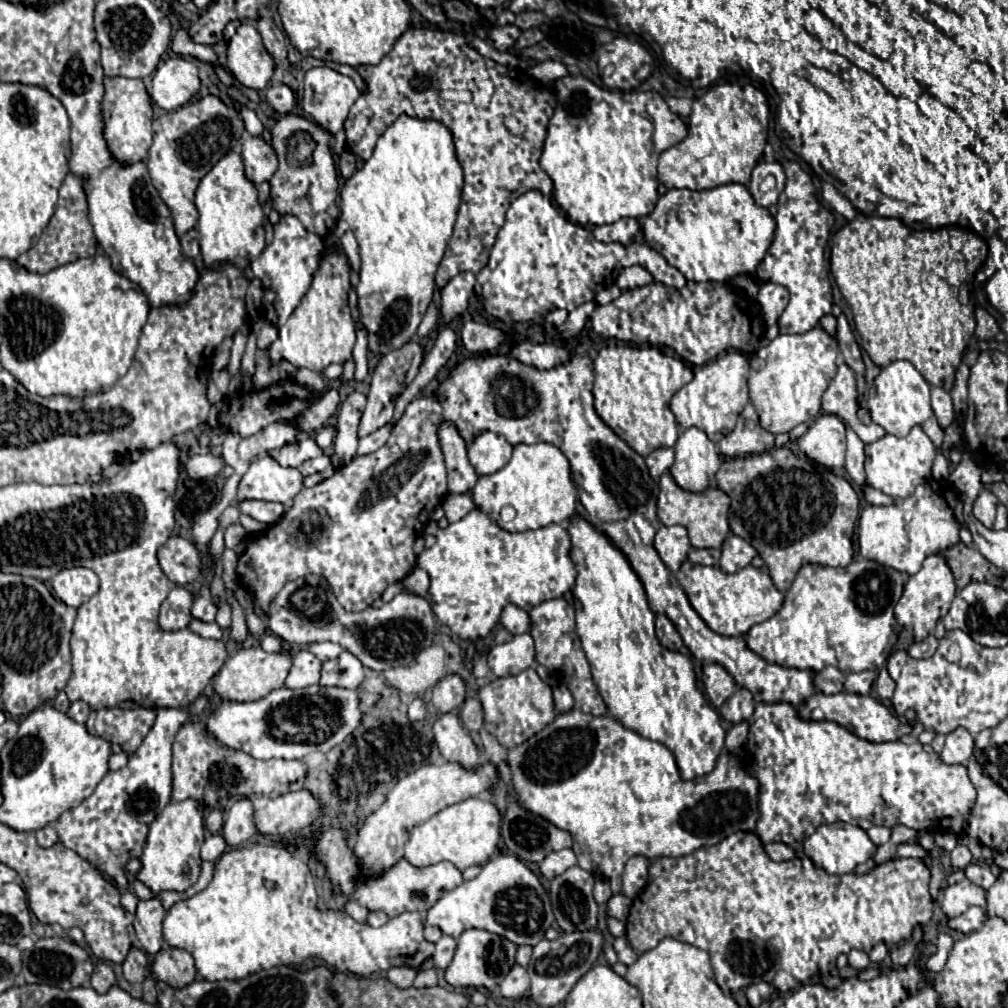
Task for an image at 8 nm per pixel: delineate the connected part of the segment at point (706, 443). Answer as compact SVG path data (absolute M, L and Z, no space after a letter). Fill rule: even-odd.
M688 428L680 434L680 438L674 446L674 452L676 452L676 460L670 468L670 474L676 480L676 484L688 492L704 492L710 486L710 480L714 478L714 474L718 472L718 468L722 464L718 452L716 452L716 446L698 428Z

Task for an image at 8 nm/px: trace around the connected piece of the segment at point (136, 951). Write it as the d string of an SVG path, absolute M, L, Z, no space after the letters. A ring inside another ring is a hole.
M132 946L132 950L128 952L122 968L124 968L124 978L130 984L142 984L146 978L146 966L148 966L148 956L144 950Z

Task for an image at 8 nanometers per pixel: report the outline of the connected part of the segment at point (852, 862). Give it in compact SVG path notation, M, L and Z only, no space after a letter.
M846 822L824 824L804 840L804 856L810 858L814 866L826 870L828 874L850 874L858 864L870 860L874 852L876 852L876 846L868 838L868 834L860 826L846 824Z

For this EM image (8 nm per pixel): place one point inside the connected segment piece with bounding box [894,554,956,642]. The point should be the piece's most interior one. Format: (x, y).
(928, 595)

